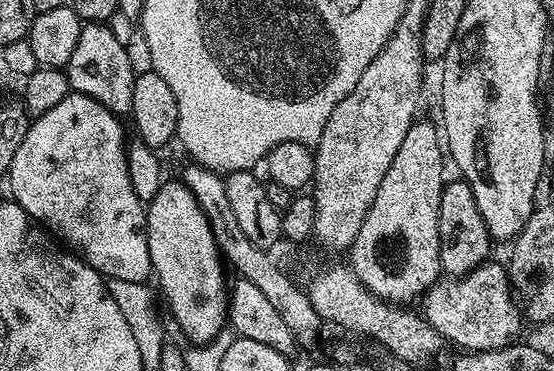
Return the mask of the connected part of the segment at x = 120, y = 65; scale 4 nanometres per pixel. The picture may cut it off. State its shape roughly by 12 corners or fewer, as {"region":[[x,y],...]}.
{"region":[[106,23],[83,24],[68,86],[123,118],[136,74]]}

